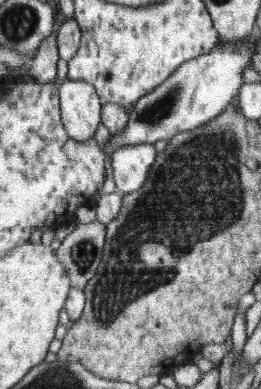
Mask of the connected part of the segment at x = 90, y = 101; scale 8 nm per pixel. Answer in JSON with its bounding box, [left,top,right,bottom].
[58,78,104,142]

